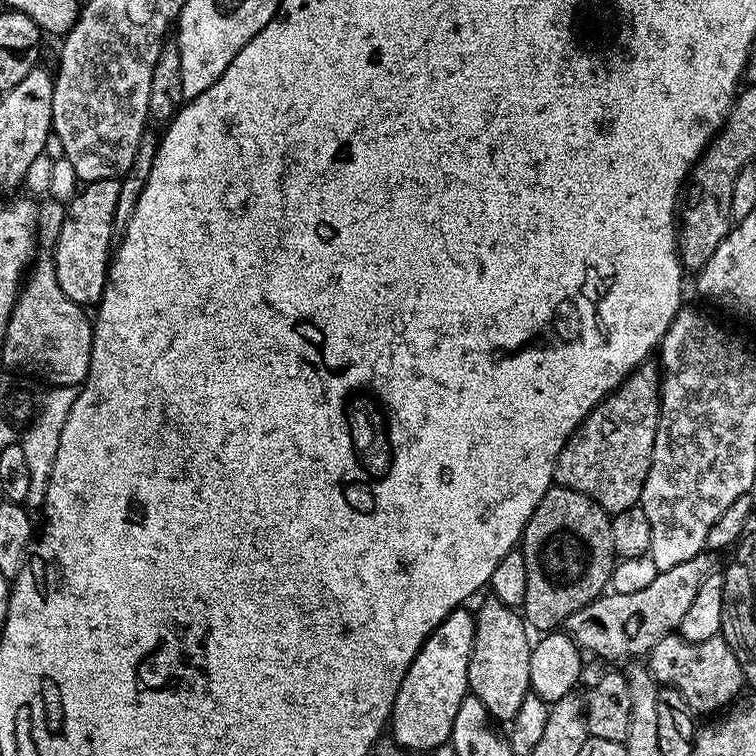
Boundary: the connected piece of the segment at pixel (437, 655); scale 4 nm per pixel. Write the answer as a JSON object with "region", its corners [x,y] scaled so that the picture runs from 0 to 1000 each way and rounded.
{"region":[[[614,802],[601,806],[569,837],[548,876],[542,876],[537,897],[532,897],[532,907],[526,907],[526,923],[521,923],[516,948],[516,974],[525,984],[538,989],[541,996],[570,996],[597,980],[601,950],[614,922],[622,915],[619,882],[627,854],[630,816],[616,806]]]}

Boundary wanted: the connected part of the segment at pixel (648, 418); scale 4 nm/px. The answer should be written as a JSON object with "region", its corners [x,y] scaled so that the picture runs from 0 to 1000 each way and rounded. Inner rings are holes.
{"region":[[[853,479],[840,487],[796,533],[783,540],[783,546],[762,565],[762,573],[749,585],[749,590],[743,590],[738,601],[733,635],[739,644],[775,653],[806,680],[845,668],[862,610],[865,574],[870,569],[874,501],[874,488],[866,480]]]}

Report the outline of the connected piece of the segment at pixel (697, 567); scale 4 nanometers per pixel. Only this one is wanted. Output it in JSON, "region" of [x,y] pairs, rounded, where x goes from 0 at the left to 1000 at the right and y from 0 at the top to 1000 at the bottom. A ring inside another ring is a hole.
{"region":[[[930,729],[918,738],[907,738],[907,743],[899,745],[898,749],[886,749],[886,754],[870,757],[865,770],[860,771],[860,775],[851,776],[849,780],[833,786],[810,780],[803,786],[790,788],[774,804],[754,812],[754,817],[749,823],[751,840],[761,847],[763,854],[774,864],[784,862],[786,866],[795,868],[799,873],[820,873],[824,868],[836,868],[831,870],[856,869],[864,854],[877,841],[890,840],[898,832],[907,807],[913,807],[918,791],[923,791],[923,780],[929,775],[929,770],[934,770],[934,765],[948,750],[947,741],[942,735],[946,734]]]}

